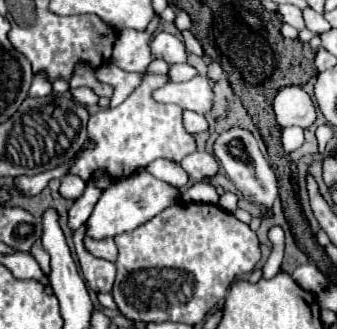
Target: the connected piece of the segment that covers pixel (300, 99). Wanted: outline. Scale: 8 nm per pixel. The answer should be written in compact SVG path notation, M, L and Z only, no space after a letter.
M282 87L274 99L274 113L280 127L310 127L316 119L312 97L302 87Z

